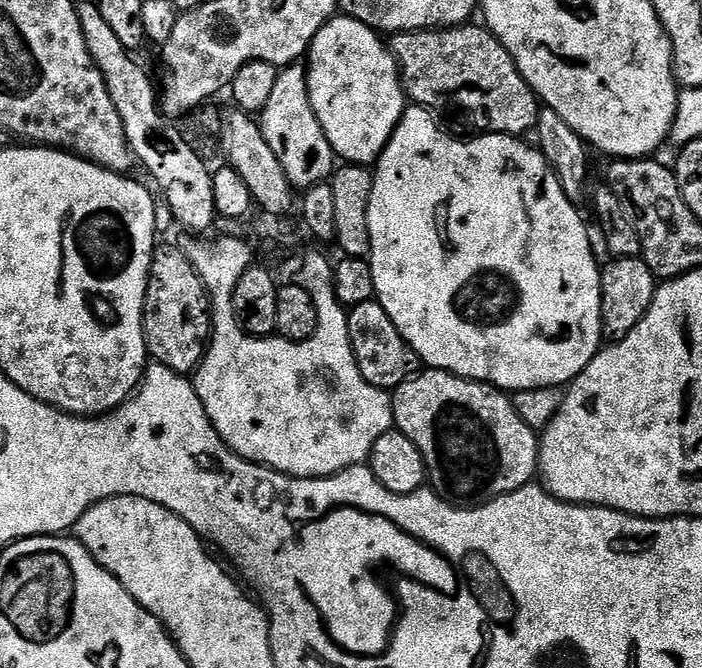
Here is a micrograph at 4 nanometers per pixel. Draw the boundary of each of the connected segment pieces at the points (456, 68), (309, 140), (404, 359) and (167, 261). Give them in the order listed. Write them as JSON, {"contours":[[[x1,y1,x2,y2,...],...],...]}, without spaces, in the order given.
{"contours":[[[474,25,400,32,391,37,390,47,400,66,405,97,427,108,448,102,462,106,473,131,523,137,535,129,540,117,539,97,522,78,512,55,496,36,487,27]],[[303,63,290,64,277,71,274,90,258,114,258,123,266,142,270,142,270,150,282,162,282,170,286,170,293,189,307,190,331,177,338,157,322,130,322,122,318,122,318,114,314,114,314,106,310,106,308,74]],[[373,298,362,302,362,306,354,306,347,315,346,326,350,330,350,346,354,350,358,370,362,370,362,378,366,378,370,386,394,390,417,375,416,351,408,345,406,338,402,338,402,334,398,334,398,326,390,322,390,314,386,314,379,300]],[[161,243,153,251,144,299,144,341,153,361,175,372,195,373,212,334,212,306,183,247]]]}

